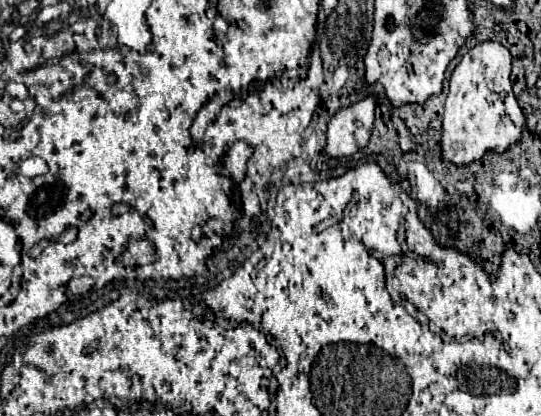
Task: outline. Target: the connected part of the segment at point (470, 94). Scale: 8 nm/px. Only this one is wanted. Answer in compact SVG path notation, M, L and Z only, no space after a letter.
M497 40L473 46L451 74L451 88L443 110L441 158L451 164L471 164L489 150L505 152L523 134L525 116L519 108L509 82L511 54Z

